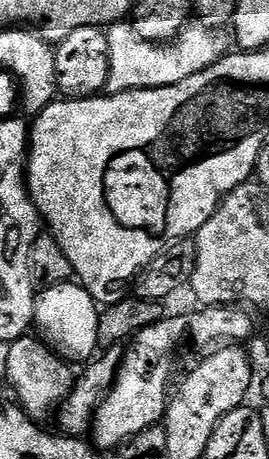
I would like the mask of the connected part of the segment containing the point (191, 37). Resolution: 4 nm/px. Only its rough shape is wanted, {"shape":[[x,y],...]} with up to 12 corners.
{"shape":[[189,22],[151,43],[111,24],[114,95],[178,85],[229,50],[217,28]]}

